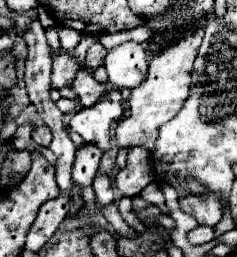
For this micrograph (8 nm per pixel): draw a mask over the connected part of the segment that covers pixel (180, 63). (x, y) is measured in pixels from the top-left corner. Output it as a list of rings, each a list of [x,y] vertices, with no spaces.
[[[198,28],[192,34],[184,34],[184,38],[176,42],[176,46],[168,46],[168,50],[162,50],[148,62],[148,74],[144,76],[144,82],[140,82],[140,86],[136,86],[128,98],[130,114],[116,128],[118,146],[124,146],[124,148],[142,146],[146,150],[152,150],[156,142],[156,130],[180,112],[184,100],[190,94],[192,66],[194,66],[202,36],[204,36],[202,28]]]

